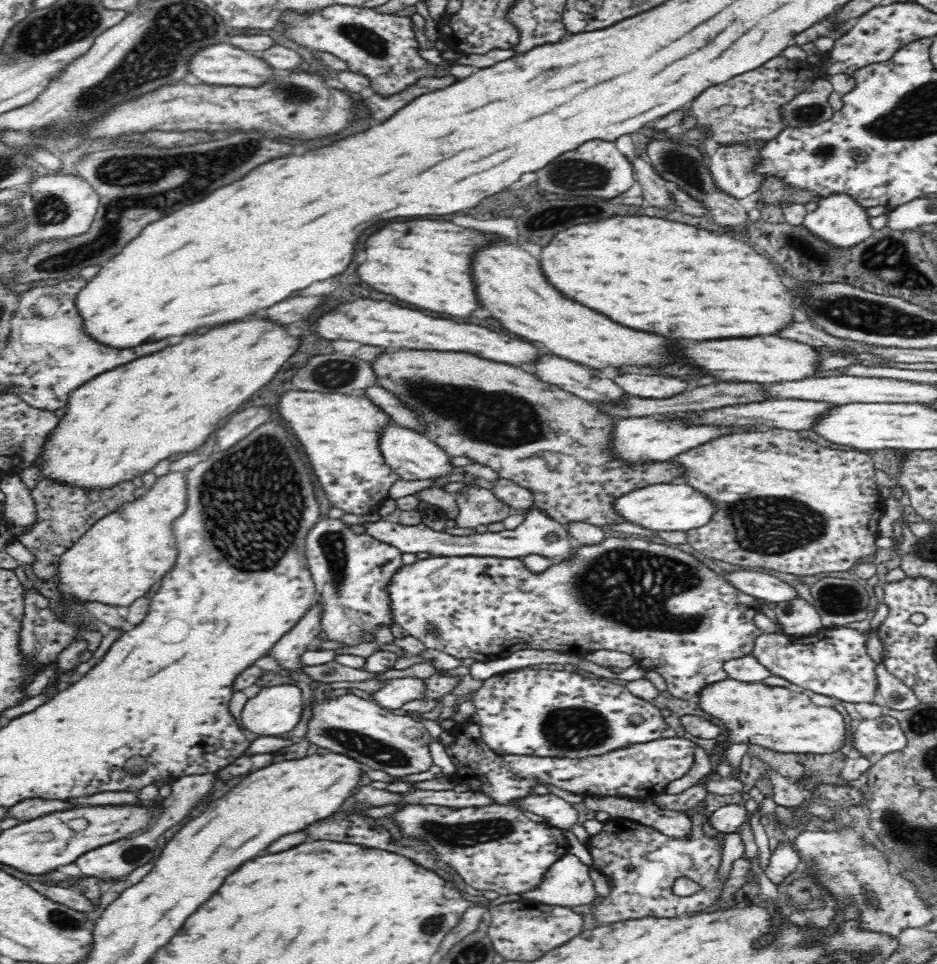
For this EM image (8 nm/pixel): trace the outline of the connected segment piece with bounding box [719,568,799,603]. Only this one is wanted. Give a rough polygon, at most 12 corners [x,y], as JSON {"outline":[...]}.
{"outline":[[764,572],[720,575],[740,592],[770,603],[798,596],[796,586]]}

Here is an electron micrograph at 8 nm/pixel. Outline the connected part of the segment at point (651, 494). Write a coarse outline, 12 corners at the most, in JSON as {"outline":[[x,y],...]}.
{"outline":[[686,483],[612,500],[623,521],[658,532],[700,528],[714,503]]}

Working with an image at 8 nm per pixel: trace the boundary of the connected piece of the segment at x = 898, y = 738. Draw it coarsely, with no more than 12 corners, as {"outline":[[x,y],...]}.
{"outline":[[896,719],[860,721],[851,743],[875,763],[906,746]]}

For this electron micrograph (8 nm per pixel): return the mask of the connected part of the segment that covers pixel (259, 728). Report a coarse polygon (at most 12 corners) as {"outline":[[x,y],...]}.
{"outline":[[297,685],[262,687],[241,712],[262,736],[294,730],[304,710]]}

